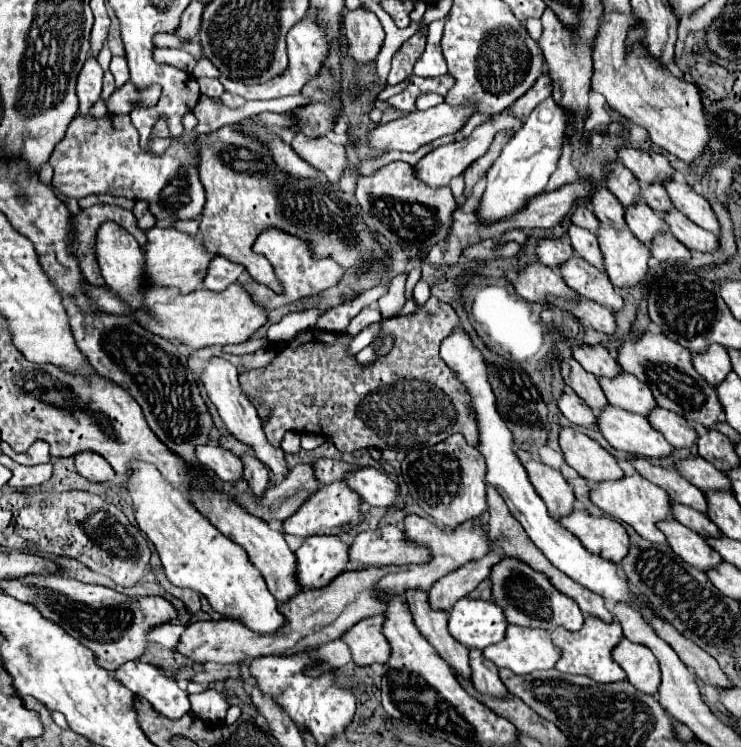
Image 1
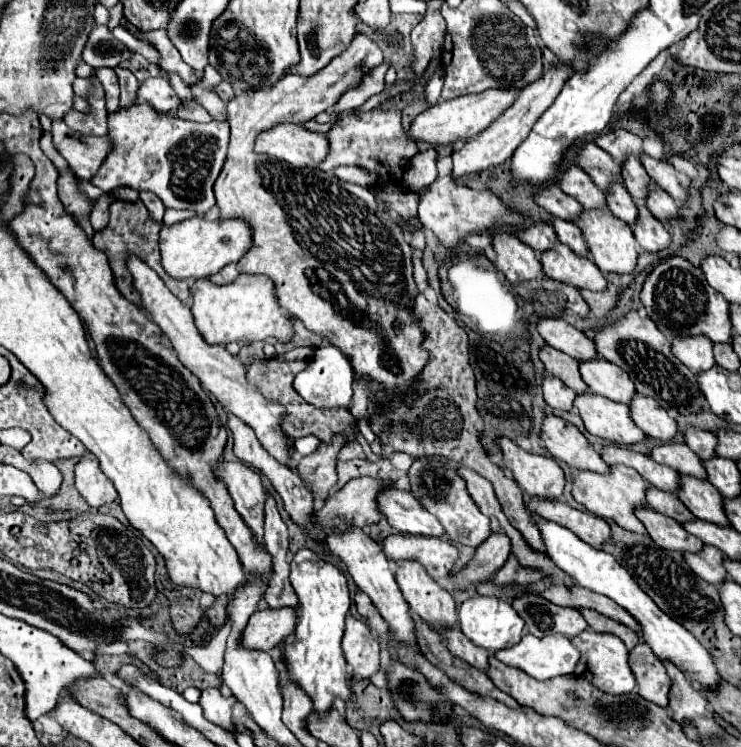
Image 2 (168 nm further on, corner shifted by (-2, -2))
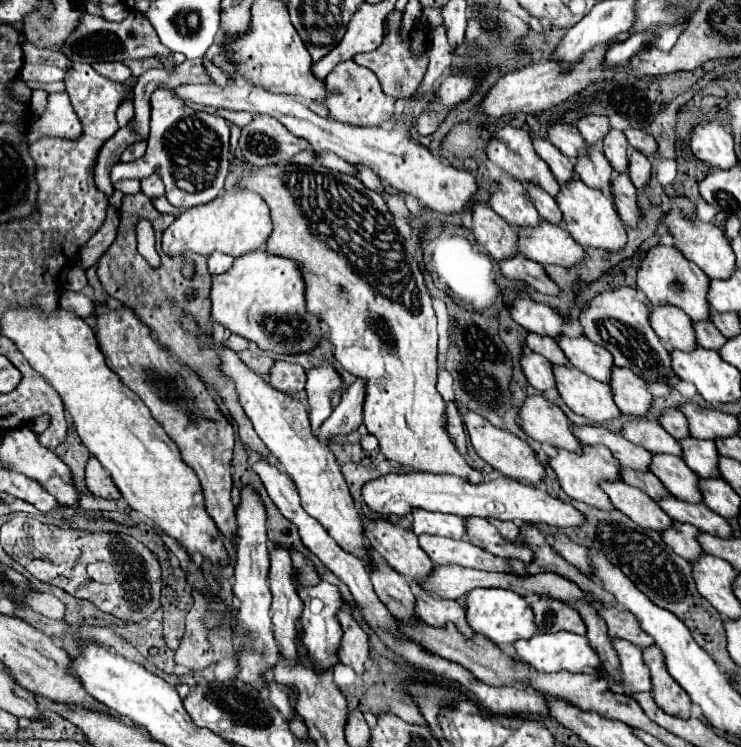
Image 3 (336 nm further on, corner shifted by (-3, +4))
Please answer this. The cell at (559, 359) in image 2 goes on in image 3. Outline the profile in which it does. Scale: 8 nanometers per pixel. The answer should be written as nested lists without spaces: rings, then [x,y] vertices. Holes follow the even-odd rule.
[[[527,333],[527,339],[525,339],[525,345],[543,355],[547,361],[551,361],[553,365],[565,365],[567,363],[567,357],[563,355],[563,351],[559,349],[557,341],[551,339],[551,337],[541,337],[541,335],[535,335],[535,333]]]

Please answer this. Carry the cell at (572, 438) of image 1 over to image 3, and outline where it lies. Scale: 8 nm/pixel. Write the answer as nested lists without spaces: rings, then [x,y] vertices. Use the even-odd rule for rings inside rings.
[[[531,395],[525,397],[521,409],[519,409],[521,429],[535,441],[547,443],[551,447],[577,451],[581,449],[579,439],[575,439],[571,431],[571,423],[565,417],[565,413],[547,401],[543,395]]]

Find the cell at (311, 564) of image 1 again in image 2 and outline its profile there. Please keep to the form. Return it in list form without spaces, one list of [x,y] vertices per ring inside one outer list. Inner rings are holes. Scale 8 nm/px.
[[[300,549],[290,563],[290,583],[300,601],[300,621],[294,633],[294,641],[284,645],[286,671],[290,673],[290,681],[300,685],[300,689],[304,689],[312,699],[314,711],[318,715],[326,715],[338,697],[346,703],[354,699],[354,691],[346,677],[346,659],[340,649],[344,619],[350,609],[346,577],[338,565],[320,559],[316,551]]]

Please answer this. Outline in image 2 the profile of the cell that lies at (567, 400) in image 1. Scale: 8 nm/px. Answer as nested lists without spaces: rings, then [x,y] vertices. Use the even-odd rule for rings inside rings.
[[[546,373],[544,377],[544,401],[552,407],[552,409],[560,409],[560,411],[574,411],[574,399],[576,393],[566,387],[560,379],[556,379],[554,375]]]

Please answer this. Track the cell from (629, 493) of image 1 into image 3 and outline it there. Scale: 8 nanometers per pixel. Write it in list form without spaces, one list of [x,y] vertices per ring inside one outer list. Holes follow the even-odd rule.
[[[583,445],[581,447],[581,455],[579,453],[571,453],[565,449],[557,449],[555,457],[549,457],[549,467],[555,471],[557,481],[561,483],[561,489],[577,501],[583,501],[587,505],[593,505],[597,509],[613,509],[611,501],[607,499],[607,495],[601,491],[599,483],[601,481],[619,481],[619,463],[615,461],[615,457],[611,455],[611,451],[607,447],[591,447],[591,445]]]

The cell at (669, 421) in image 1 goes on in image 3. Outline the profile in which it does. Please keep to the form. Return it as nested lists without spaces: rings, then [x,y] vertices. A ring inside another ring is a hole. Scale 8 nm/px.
[[[613,365],[609,387],[613,393],[613,401],[621,413],[643,417],[649,411],[653,395],[647,391],[645,381],[639,379],[631,369]]]

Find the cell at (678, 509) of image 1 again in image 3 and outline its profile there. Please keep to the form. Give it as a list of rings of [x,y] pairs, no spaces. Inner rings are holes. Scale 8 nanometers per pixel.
[[[621,469],[619,477],[627,485],[633,485],[633,487],[645,491],[653,501],[655,499],[659,501],[659,499],[663,499],[663,497],[669,495],[667,489],[663,487],[663,483],[659,483],[659,479],[653,473],[649,473],[649,471],[627,471],[627,469]]]

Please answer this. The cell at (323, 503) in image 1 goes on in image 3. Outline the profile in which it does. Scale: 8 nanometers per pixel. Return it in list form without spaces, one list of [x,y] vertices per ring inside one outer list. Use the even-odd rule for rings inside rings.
[[[391,473],[369,481],[363,487],[363,499],[371,511],[381,515],[407,515],[411,509],[425,509],[425,511],[439,511],[459,517],[495,517],[507,519],[513,523],[545,523],[549,527],[579,527],[585,523],[585,517],[569,503],[563,503],[551,497],[547,491],[541,491],[531,485],[523,485],[513,479],[497,479],[497,481],[483,481],[473,485],[465,479],[455,475],[435,475],[435,473]]]

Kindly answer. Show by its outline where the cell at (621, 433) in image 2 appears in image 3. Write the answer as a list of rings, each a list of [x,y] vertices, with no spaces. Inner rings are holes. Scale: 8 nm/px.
[[[553,365],[553,375],[561,399],[573,413],[597,423],[605,423],[621,415],[621,411],[613,403],[613,395],[607,383],[601,383],[581,373],[579,369],[565,365]]]

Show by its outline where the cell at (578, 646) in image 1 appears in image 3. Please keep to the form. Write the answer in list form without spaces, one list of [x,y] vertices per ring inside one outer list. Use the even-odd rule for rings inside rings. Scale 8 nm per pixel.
[[[613,639],[613,647],[619,653],[621,659],[621,671],[623,671],[623,683],[611,683],[613,691],[619,693],[633,693],[633,691],[651,691],[651,675],[647,665],[643,663],[643,653],[639,647],[623,641],[623,639]]]

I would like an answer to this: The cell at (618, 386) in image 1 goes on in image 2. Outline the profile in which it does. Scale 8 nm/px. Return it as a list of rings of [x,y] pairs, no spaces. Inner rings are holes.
[[[596,359],[588,363],[580,363],[580,373],[590,391],[608,397],[618,403],[630,405],[636,389],[630,381],[630,375],[622,371],[618,365],[612,365],[606,359]]]

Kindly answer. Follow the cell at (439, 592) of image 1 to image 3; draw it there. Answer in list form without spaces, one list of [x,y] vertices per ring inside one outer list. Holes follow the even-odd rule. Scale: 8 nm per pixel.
[[[489,519],[497,529],[499,529],[499,533],[505,537],[505,539],[509,539],[509,541],[513,541],[517,535],[519,535],[519,527],[515,525],[515,523],[511,523],[511,521],[499,521],[499,519]]]

